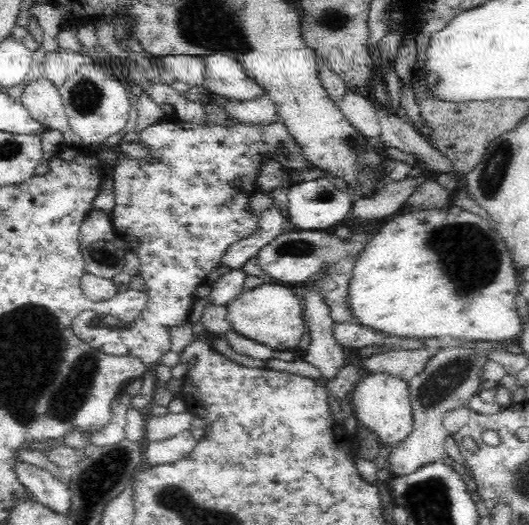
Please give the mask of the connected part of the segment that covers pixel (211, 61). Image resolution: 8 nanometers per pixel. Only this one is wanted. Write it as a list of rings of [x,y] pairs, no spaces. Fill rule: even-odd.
[[[215,53],[206,57],[204,73],[204,87],[210,94],[239,102],[265,94],[265,89],[247,76],[246,70],[232,56]]]

